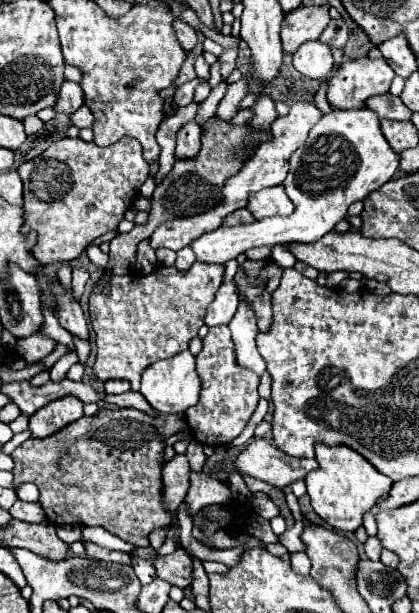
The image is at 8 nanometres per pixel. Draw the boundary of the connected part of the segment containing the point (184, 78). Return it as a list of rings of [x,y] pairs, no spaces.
[[[196,31],[197,44],[195,48],[186,56],[185,62],[183,63],[177,78],[173,82],[173,86],[179,87],[182,84],[193,80],[196,77],[194,69],[195,58],[203,52],[202,46],[206,37],[201,31]]]

